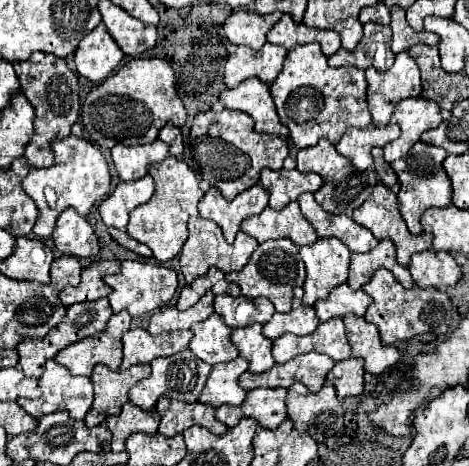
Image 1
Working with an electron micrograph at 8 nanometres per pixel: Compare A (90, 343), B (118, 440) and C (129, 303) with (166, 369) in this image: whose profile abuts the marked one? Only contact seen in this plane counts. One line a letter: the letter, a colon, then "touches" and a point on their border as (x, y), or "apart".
A: apart
B: touches (139, 406)
C: apart

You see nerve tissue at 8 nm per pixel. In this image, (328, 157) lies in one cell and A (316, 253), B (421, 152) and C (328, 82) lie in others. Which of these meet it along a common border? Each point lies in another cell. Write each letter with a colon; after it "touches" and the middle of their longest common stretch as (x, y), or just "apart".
A: apart
B: apart
C: touches (317, 142)

